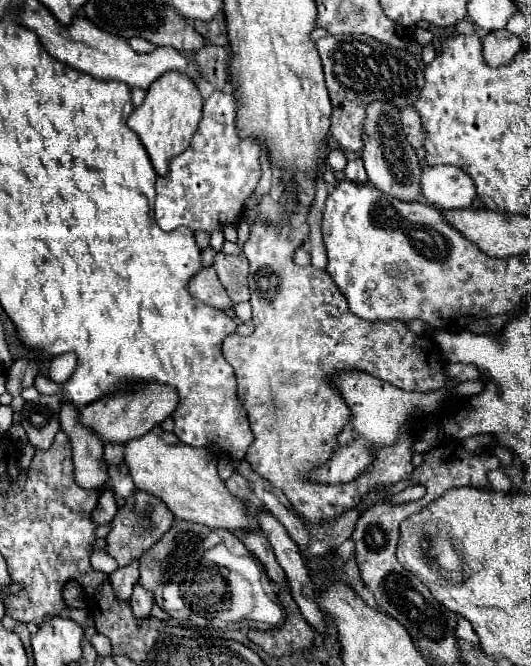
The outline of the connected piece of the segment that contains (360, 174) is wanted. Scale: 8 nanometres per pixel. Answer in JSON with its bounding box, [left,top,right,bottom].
[345,159,367,183]

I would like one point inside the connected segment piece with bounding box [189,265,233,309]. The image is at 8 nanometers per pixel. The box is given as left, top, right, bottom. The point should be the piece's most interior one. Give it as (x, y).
(206, 287)

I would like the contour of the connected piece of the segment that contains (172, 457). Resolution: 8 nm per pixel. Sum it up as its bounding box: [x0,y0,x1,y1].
[125,427,257,531]

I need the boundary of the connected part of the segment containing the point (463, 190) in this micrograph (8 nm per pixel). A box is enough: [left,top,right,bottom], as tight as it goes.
[421,165,475,209]

